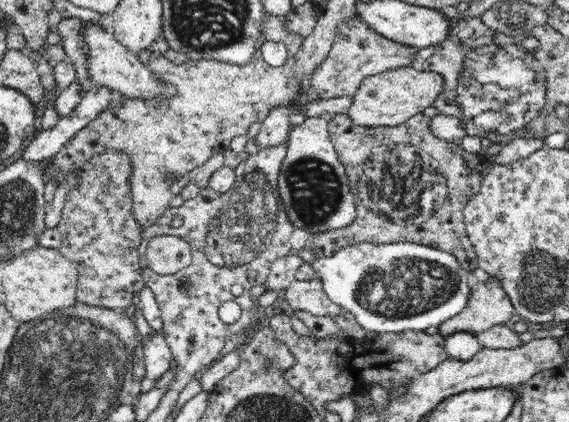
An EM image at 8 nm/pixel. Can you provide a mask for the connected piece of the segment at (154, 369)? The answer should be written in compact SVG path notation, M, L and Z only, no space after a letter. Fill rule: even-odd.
M161 332L151 338L143 338L146 377L158 381L172 367L171 347Z

